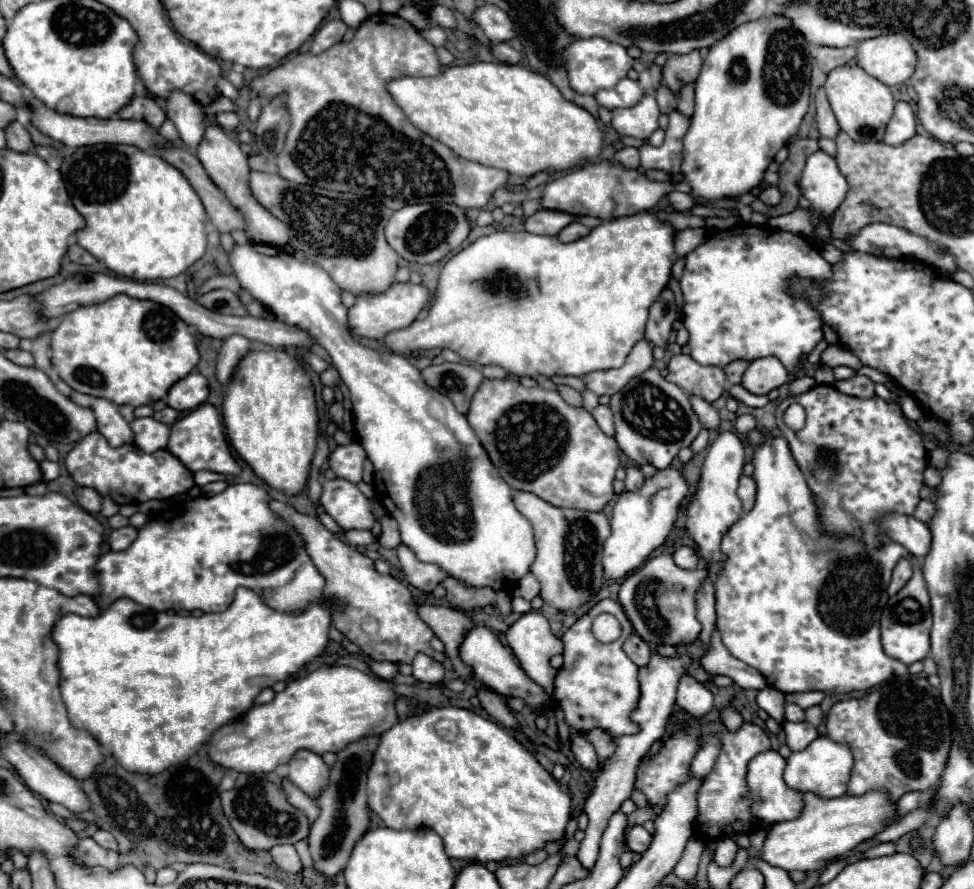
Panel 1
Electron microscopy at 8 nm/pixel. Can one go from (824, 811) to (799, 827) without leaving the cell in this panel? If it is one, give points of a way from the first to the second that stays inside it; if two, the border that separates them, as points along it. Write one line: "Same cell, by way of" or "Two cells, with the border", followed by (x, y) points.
Same cell, by way of (812, 815)

